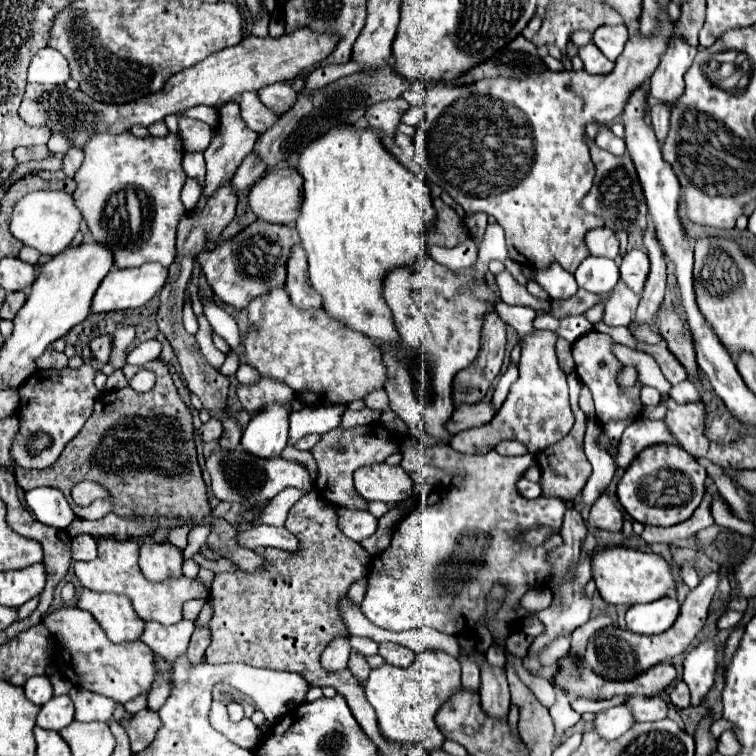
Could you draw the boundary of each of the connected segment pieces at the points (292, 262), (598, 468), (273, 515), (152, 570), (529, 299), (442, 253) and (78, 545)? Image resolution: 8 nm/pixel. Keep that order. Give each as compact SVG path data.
M296 244L296 248L290 250L290 260L286 262L286 292L298 310L322 306L322 298L312 288L306 268L306 252L300 244Z
M588 420L586 440L584 440L584 452L586 452L586 458L592 464L594 472L592 472L588 484L582 490L582 504L586 508L590 508L594 504L594 500L598 498L600 488L606 486L606 484L610 484L610 480L614 476L614 470L616 470L614 460L610 458L610 454L606 450L602 450L600 444L598 444L600 434L602 434L600 424L596 420Z
M286 488L282 492L278 492L278 496L272 498L272 502L266 506L264 514L260 516L260 520L256 524L274 524L274 526L284 526L288 510L292 504L296 504L306 492L302 492L300 488Z
M144 540L140 544L140 568L142 568L142 574L148 578L148 580L166 580L166 578L176 578L182 574L182 550L176 548L174 544L170 542L154 542L154 540Z
M502 270L500 274L496 274L496 284L500 288L500 296L506 304L526 304L530 308L534 308L536 312L550 312L550 300L540 300L534 298L532 294L528 294L528 290L520 290L518 282L512 278L512 274L508 270Z
M472 240L456 246L456 248L438 248L438 246L426 246L426 252L442 266L446 266L450 272L460 274L464 270L470 270L476 264L478 248Z
M78 534L72 538L72 560L90 562L96 558L98 540L90 534Z

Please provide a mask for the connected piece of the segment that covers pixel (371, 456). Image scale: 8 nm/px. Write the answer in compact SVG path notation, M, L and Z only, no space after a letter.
M374 422L374 424L366 424L366 426L358 426L352 430L330 430L322 436L322 440L310 450L312 456L318 462L318 478L316 484L320 484L320 496L336 506L336 508L346 508L346 510L366 510L368 508L368 500L362 500L362 496L358 496L358 492L352 486L352 474L354 470L358 470L360 466L372 464L372 462L384 462L390 454L394 454L398 450L398 440L390 434L390 448L388 448L388 430L382 428L382 424Z

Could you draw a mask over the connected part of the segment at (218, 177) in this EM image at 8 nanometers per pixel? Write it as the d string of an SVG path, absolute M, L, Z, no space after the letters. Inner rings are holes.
M232 100L232 102L226 102L220 106L220 126L218 126L218 134L212 138L210 146L204 150L204 158L206 158L206 186L204 186L204 192L200 196L200 202L196 204L194 212L202 212L202 208L206 206L206 200L208 196L212 196L222 184L230 182L234 172L238 170L238 166L242 164L242 160L252 152L254 144L258 140L258 134L252 132L250 128L246 128L242 116L240 116L240 108L238 108L238 102Z

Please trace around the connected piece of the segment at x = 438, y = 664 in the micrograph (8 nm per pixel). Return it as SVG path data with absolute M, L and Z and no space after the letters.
M426 650L408 668L384 664L370 672L364 694L372 704L382 736L392 744L422 744L426 752L440 750L444 736L434 718L436 712L460 690L460 662L442 650Z

